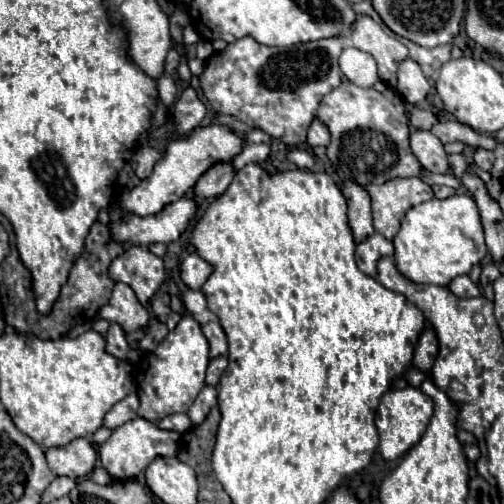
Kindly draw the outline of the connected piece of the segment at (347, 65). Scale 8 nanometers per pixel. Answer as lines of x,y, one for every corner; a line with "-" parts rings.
347,46
343,50
339,58
339,66
341,66
341,72
347,76
347,80
351,80
361,88
371,88
379,80
375,58
353,46

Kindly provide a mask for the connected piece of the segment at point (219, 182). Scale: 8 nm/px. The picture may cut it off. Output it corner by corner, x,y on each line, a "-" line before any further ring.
219,162
215,166
211,166
195,184
193,192
197,198
213,198
213,196
221,196
227,186
233,180
233,170
231,164

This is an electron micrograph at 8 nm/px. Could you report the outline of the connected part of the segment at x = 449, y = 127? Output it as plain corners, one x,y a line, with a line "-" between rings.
447,120
447,122
439,122
431,128
431,132
443,142
463,142
469,144
473,148
485,148
485,150
495,150
495,146
499,144
499,140
495,136
485,136
481,132
475,132
473,128
457,122
457,120

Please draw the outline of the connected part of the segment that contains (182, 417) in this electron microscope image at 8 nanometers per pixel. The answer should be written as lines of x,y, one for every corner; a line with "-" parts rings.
171,414
171,416
165,416
161,422
159,422
159,428
163,430
175,430
179,434
187,432
191,428
191,420
187,414

